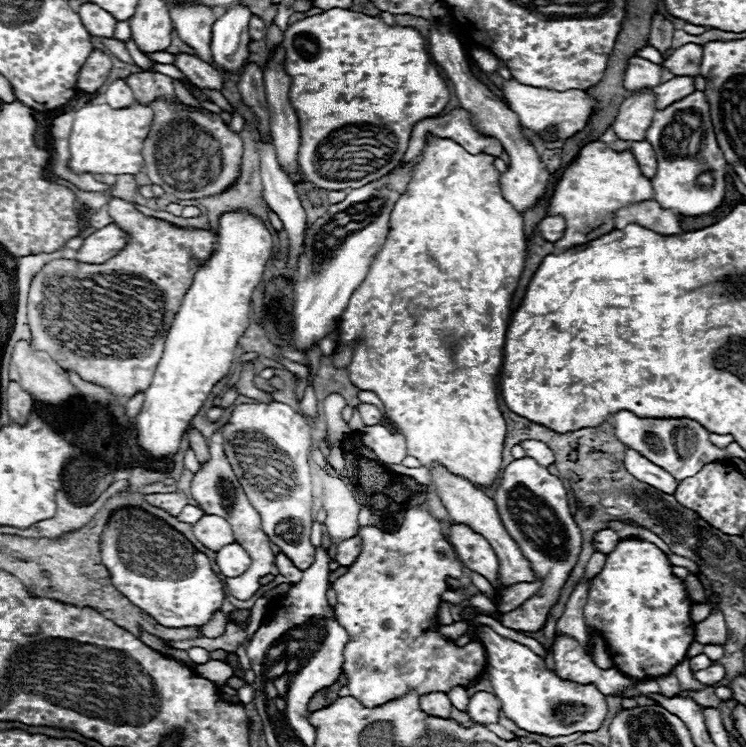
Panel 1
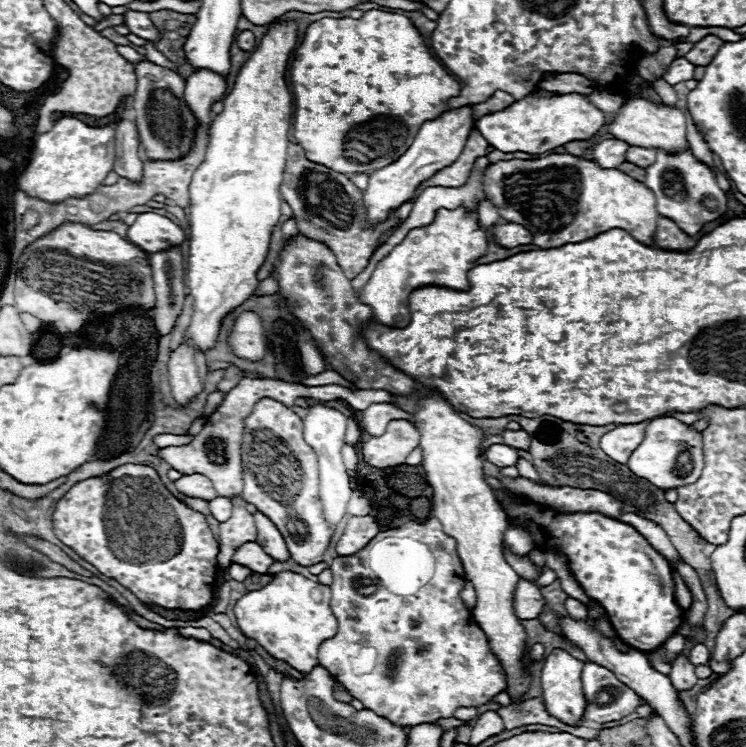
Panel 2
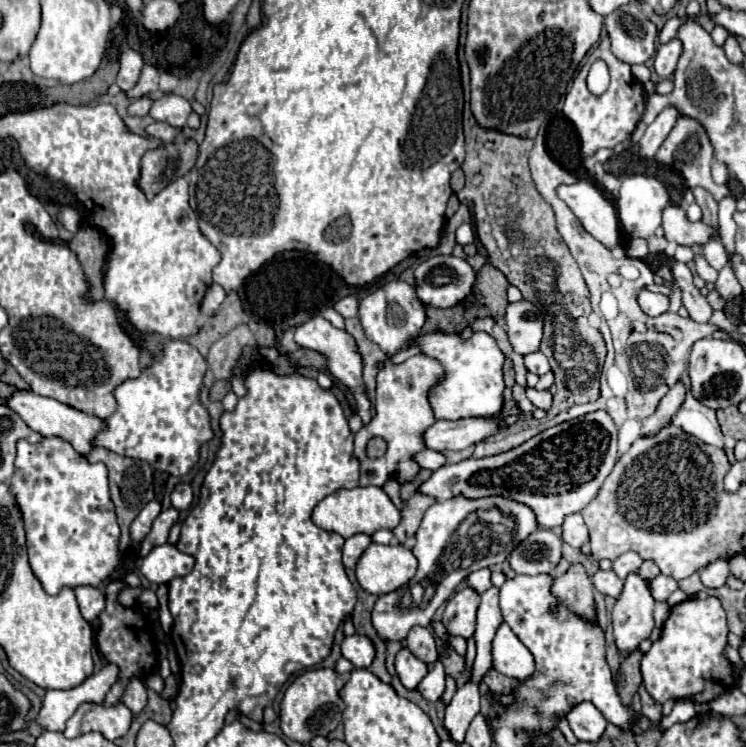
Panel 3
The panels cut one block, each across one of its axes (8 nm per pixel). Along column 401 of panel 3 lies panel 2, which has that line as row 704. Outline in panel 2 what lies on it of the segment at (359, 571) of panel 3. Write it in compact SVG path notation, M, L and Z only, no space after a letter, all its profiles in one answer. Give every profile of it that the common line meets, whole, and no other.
M554 650L542 668L542 700L550 716L568 726L580 726L586 710L582 692L582 662L564 650Z

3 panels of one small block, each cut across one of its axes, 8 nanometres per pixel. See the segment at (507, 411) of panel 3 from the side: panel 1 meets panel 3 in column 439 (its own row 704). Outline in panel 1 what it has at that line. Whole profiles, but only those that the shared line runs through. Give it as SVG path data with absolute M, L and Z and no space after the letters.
M432 692L424 698L420 698L420 710L428 716L436 716L436 718L450 718L450 710L452 704L448 700L448 694L444 692Z

